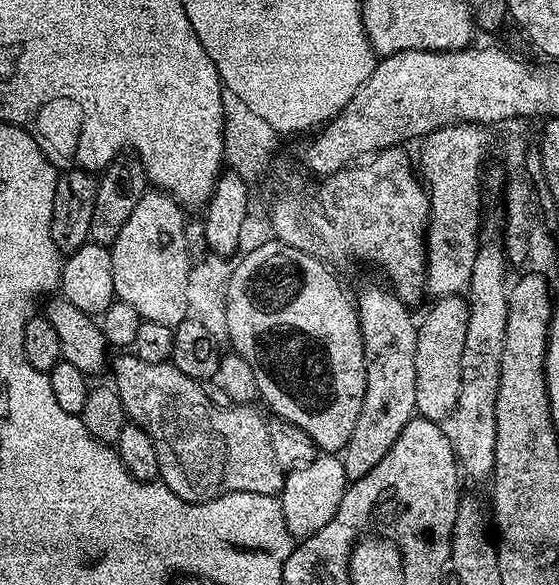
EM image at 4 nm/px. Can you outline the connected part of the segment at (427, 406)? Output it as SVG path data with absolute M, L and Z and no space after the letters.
M444 295L436 298L431 312L417 323L417 397L416 412L424 419L442 424L455 411L461 389L461 353L465 350L465 329L469 309L463 295Z

